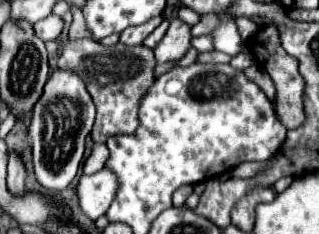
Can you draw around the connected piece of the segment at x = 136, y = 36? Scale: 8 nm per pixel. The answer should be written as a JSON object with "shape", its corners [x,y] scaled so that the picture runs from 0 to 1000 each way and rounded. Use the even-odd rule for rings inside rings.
{"shape":[[[505,68],[492,77],[473,77],[467,94],[455,103],[436,103],[436,111],[411,111],[411,120],[392,120],[392,137],[379,137],[379,188],[398,188],[398,197],[442,197],[448,171],[511,94]]]}

